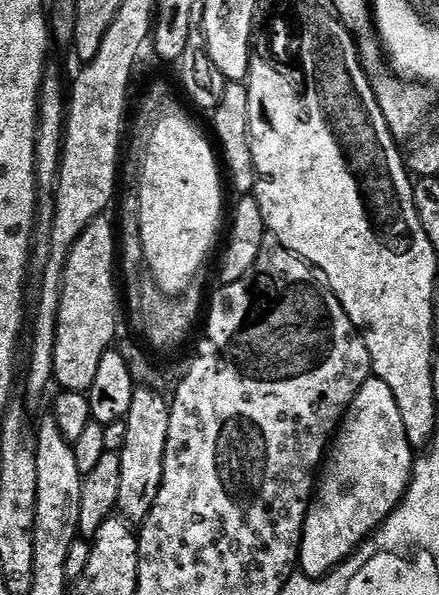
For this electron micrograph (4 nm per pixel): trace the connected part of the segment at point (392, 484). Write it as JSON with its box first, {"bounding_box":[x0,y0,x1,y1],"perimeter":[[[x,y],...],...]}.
{"bounding_box":[299,378,414,578],"perimeter":[[[375,378],[368,379],[353,398],[352,407],[334,437],[326,467],[319,473],[314,499],[300,539],[299,571],[305,576],[323,578],[347,561],[399,509],[396,507],[401,507],[404,493],[409,491],[413,463],[414,449],[408,440],[406,426],[390,386]]]}

